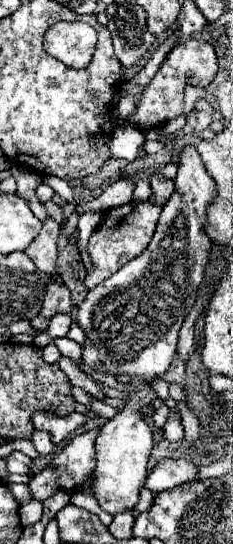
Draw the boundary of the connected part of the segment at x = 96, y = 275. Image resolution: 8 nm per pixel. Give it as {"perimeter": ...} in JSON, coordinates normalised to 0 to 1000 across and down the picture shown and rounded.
{"perimeter":[[[609,369],[609,373],[541,373],[524,381],[472,384],[472,388],[455,388],[455,395],[464,395],[464,403],[395,428],[386,447],[378,447],[378,461],[386,461],[386,472],[403,483],[403,498],[378,502],[361,513],[361,524],[378,531],[438,520],[481,502],[498,502],[515,491],[532,491],[558,476],[575,476],[575,472],[609,469],[609,461],[627,461],[627,454],[652,443],[687,388],[644,369]]]}

